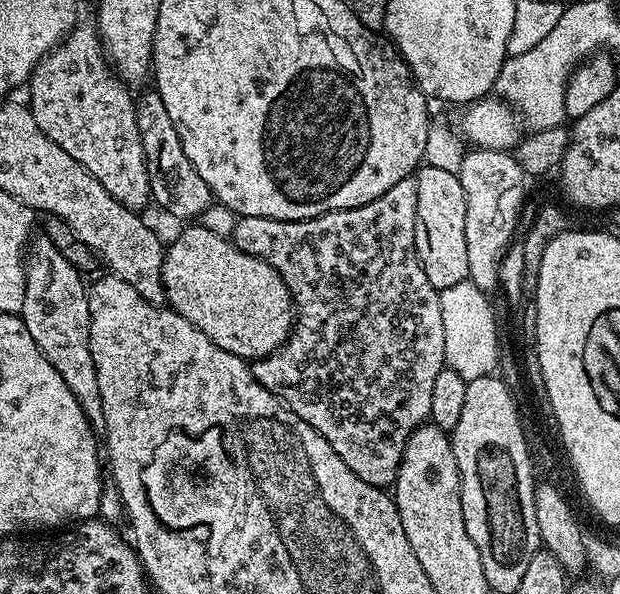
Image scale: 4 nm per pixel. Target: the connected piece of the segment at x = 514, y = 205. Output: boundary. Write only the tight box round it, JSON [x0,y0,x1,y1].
[457,149,527,292]

